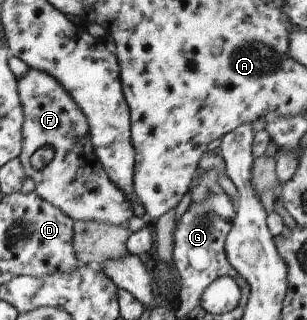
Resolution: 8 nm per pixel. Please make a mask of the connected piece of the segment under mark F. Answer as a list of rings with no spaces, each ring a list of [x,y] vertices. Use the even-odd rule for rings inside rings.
[[[33,67],[17,79],[17,85],[23,109],[23,143],[18,159],[26,177],[33,179],[37,195],[74,221],[91,220],[127,227],[129,219],[135,215],[133,205],[122,195],[121,189],[111,183],[99,163],[93,151],[87,117],[73,97],[51,75]],[[40,147],[51,147],[54,157],[43,169],[35,170],[29,159]]]

